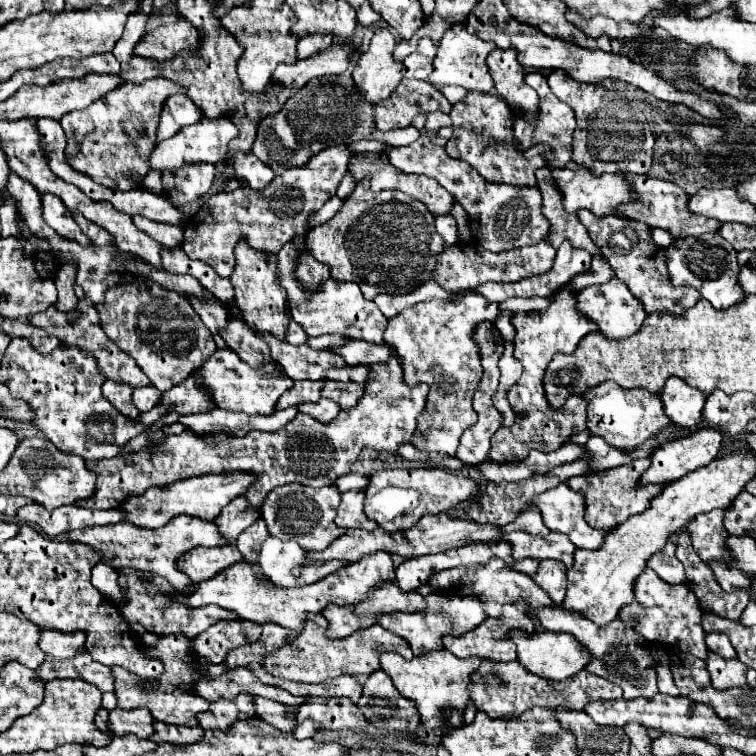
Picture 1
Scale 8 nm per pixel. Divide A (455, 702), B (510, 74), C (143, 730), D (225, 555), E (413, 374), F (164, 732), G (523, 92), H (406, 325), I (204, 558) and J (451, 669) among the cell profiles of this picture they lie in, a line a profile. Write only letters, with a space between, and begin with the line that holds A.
A J
B G
C
D I
E H
F

